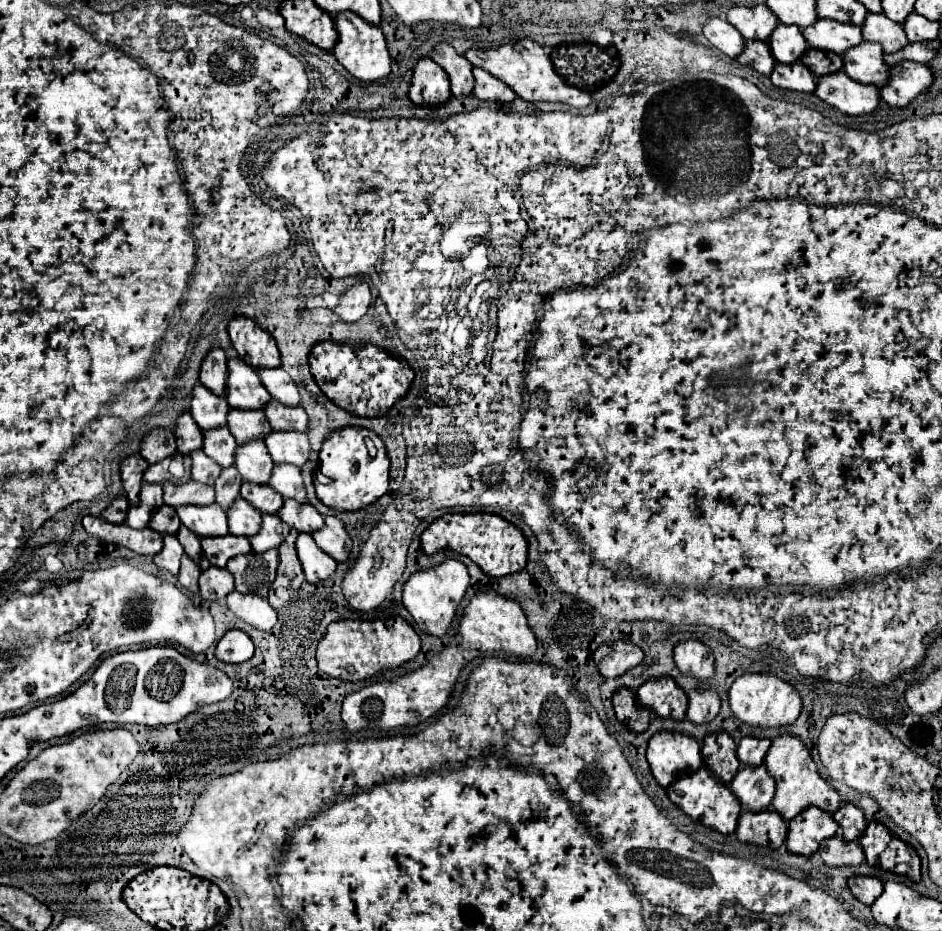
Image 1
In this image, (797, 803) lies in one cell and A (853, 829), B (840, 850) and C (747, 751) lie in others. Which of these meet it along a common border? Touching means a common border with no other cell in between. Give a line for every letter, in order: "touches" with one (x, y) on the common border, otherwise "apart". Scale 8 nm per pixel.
A: touches (837, 809)
B: apart
C: touches (766, 753)

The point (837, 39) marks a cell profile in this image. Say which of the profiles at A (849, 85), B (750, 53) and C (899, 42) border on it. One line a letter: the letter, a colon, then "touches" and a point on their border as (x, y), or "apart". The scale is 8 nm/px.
A: apart
B: apart
C: touches (862, 34)

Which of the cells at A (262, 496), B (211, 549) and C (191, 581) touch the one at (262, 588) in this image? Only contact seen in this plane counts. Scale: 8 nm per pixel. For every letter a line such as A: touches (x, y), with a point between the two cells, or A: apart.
A: apart
B: touches (238, 556)
C: apart

